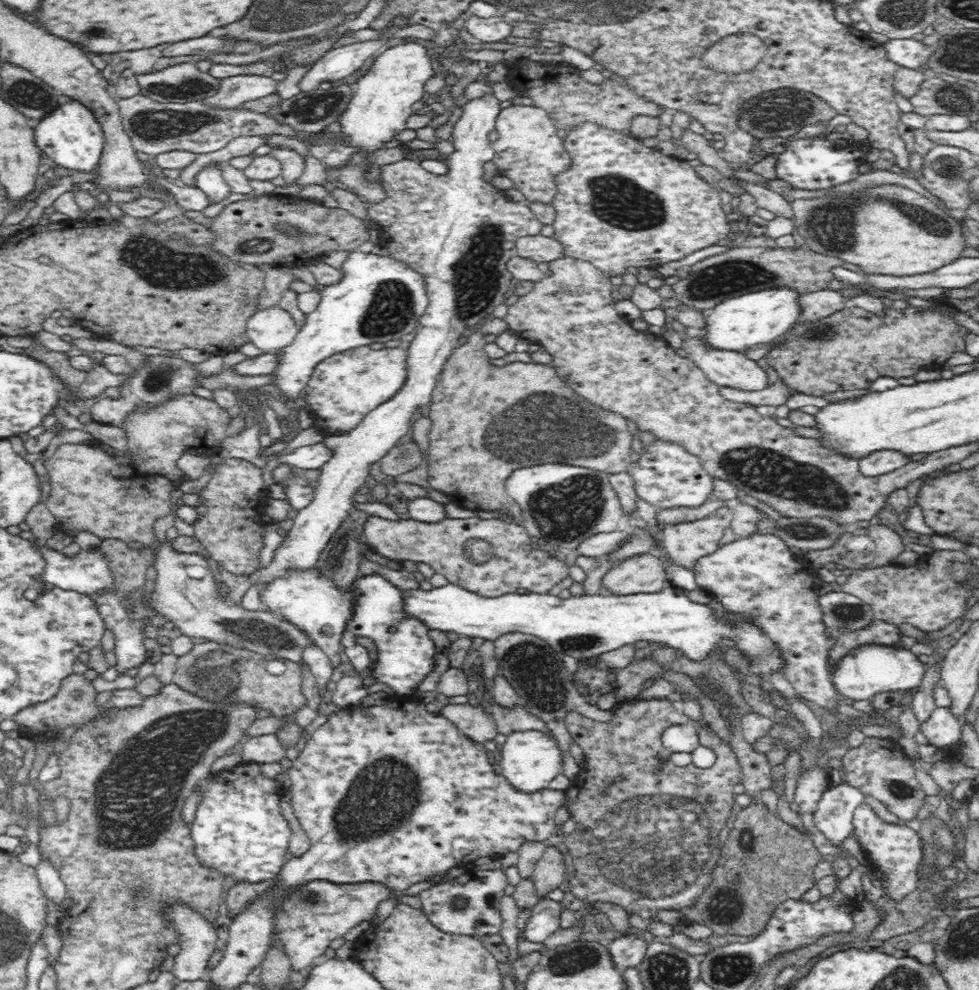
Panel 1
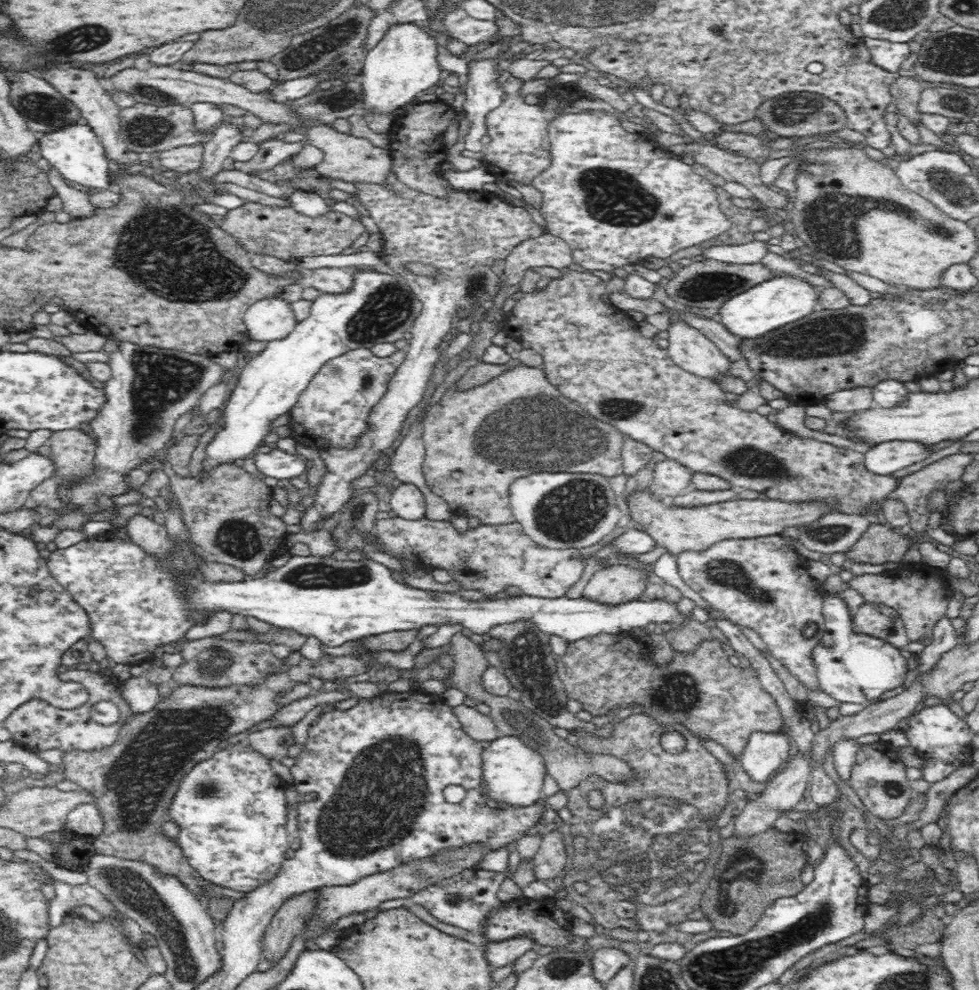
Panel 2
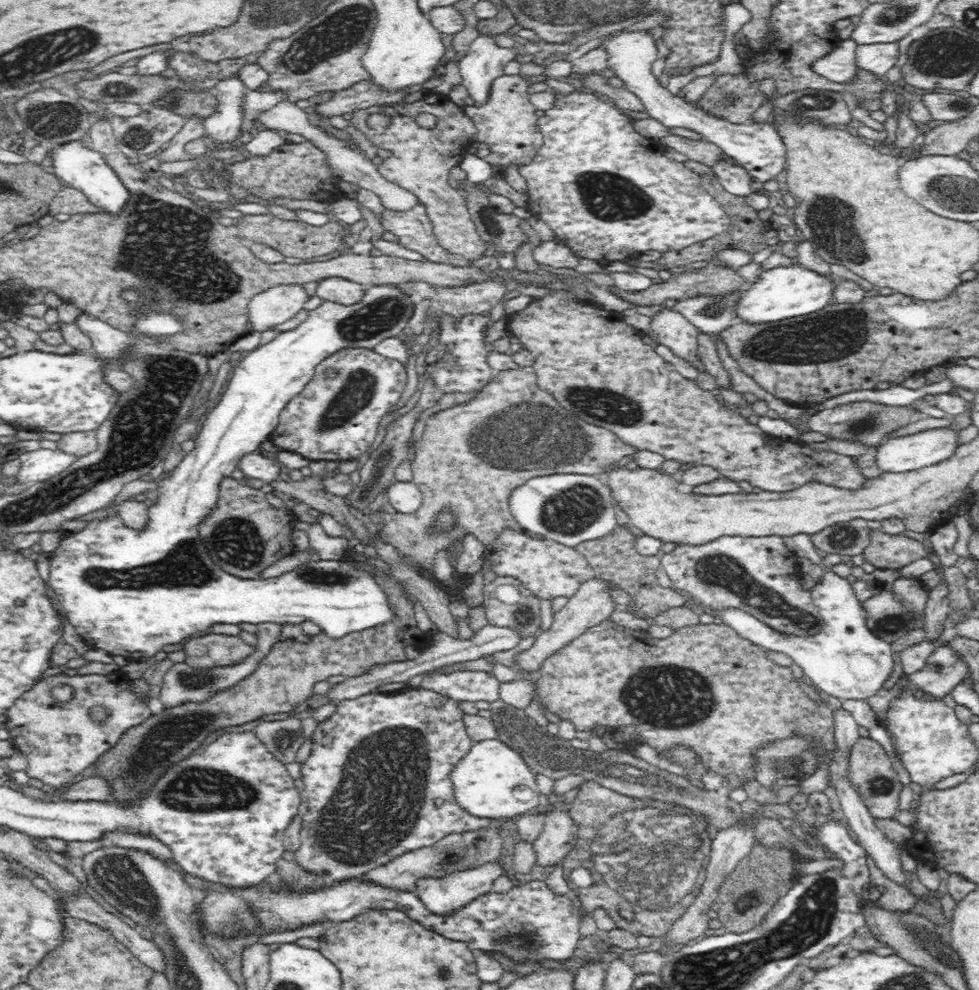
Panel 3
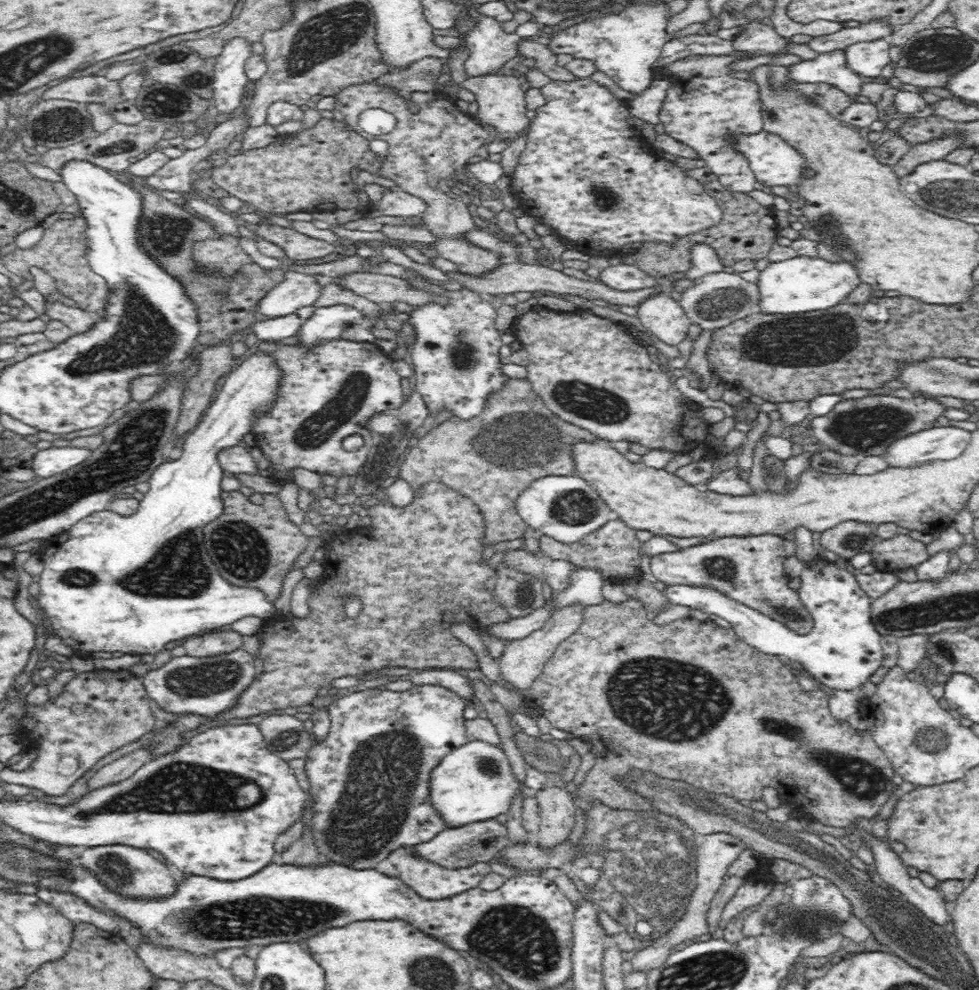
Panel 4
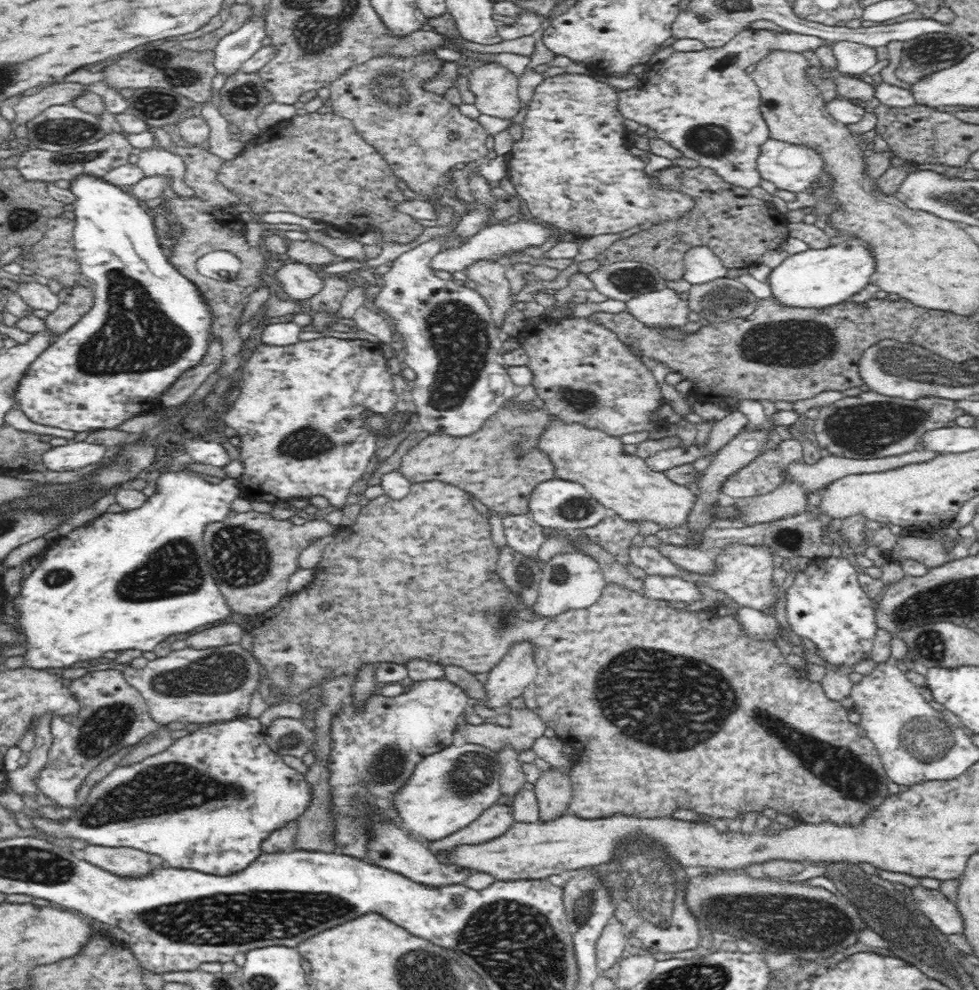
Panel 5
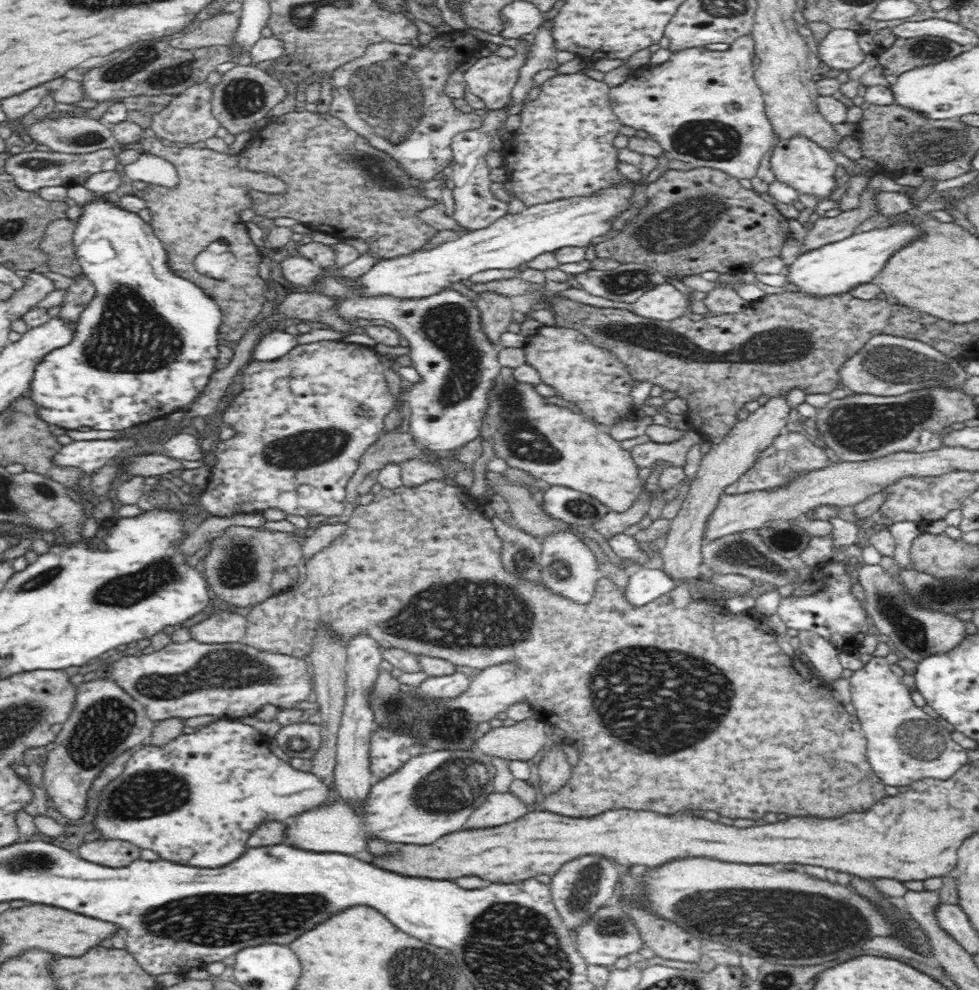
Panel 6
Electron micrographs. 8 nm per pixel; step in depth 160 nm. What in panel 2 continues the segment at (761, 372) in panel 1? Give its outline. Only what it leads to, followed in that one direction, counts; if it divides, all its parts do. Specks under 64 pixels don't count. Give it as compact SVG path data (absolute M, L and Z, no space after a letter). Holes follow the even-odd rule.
M682 321L671 323L668 328L668 342L670 346L667 350L672 361L683 371L717 383L729 377L727 371L731 368L732 361L724 355L724 350L718 349L697 328Z

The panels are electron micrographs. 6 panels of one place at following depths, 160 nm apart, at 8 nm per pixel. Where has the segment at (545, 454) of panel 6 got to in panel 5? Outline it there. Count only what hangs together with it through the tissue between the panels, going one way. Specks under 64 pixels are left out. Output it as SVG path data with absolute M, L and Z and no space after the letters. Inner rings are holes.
M551 421L548 428L542 426L542 432L538 434L540 444L535 446L540 446L540 450L550 457L558 479L582 485L598 503L628 522L650 520L663 529L687 526L693 506L698 502L698 496L690 488L675 484L665 473L652 470L645 459L625 454L618 437L582 424Z

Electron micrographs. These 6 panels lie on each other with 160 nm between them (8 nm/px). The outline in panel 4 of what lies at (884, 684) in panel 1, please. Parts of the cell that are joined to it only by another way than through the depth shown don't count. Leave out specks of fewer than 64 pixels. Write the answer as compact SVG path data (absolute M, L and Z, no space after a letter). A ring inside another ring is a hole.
M814 560L800 574L798 599L813 619L814 628L809 634L794 633L781 622L763 615L725 594L706 587L667 585L663 593L672 605L681 604L698 608L730 622L739 639L771 655L786 656L791 662L802 664L802 670L817 684L832 690L856 691L870 682L870 677L883 666L884 654L881 635L874 627L871 615L871 598L866 595L850 568L838 568L830 560Z

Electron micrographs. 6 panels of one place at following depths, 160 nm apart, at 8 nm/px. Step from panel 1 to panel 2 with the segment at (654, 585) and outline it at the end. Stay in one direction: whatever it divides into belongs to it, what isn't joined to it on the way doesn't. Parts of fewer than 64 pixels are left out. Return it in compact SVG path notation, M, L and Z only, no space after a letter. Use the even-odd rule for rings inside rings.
M614 564L595 571L583 590L583 596L603 604L622 604L639 598L645 591L649 572L625 564Z

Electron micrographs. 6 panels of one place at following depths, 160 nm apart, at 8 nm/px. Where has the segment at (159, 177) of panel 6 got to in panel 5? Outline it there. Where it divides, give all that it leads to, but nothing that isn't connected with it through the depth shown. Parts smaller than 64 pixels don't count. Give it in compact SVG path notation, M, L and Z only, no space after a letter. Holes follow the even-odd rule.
M160 148L137 151L137 165L144 171L145 176L171 176L171 189L182 196L194 196L194 190L185 183L187 166L176 153L170 153Z

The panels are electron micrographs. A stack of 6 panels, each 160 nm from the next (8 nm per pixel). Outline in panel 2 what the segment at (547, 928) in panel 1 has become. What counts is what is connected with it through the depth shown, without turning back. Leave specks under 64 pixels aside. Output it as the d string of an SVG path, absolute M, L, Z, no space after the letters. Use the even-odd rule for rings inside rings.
M514 936L514 939L506 939L501 942L493 942L488 945L485 957L493 970L514 963L522 954L533 948L533 938L529 936Z

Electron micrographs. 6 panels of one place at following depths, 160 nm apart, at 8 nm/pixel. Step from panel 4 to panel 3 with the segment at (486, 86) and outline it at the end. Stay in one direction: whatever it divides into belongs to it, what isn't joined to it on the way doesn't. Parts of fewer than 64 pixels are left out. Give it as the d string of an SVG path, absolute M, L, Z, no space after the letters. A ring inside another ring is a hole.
M502 75L491 82L489 100L481 107L463 106L462 109L470 117L476 134L474 139L488 144L490 155L485 158L492 167L506 170L510 165L520 168L523 164L534 160L538 149L542 148L543 135L539 130L538 115L540 112L530 103L529 83L520 75Z

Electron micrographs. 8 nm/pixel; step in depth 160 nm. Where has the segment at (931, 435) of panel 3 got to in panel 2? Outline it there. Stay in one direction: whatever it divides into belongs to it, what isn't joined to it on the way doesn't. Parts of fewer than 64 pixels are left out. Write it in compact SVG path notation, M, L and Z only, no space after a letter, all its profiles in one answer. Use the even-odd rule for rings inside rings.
M894 440L878 444L865 452L865 465L868 471L877 475L891 475L906 466L912 466L930 456L930 448L918 446L916 442Z

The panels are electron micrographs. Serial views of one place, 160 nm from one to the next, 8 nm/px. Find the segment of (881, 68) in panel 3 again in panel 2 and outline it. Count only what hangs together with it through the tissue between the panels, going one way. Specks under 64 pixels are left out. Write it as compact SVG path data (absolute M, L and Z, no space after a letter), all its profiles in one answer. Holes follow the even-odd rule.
M863 37L864 46L870 51L871 61L888 72L901 72L900 65L910 54L907 42L892 42Z

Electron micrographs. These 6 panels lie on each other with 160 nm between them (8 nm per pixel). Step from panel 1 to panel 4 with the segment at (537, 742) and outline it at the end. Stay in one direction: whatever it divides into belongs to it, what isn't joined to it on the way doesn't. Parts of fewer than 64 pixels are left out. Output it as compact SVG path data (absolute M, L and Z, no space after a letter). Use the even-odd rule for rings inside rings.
M483 740L468 741L449 752L432 770L430 790L433 805L450 828L462 827L481 820L501 818L518 795L522 795L524 800L537 794L534 789L526 788L524 781L518 780L513 772L514 767L511 766L507 754L500 745L494 746Z

